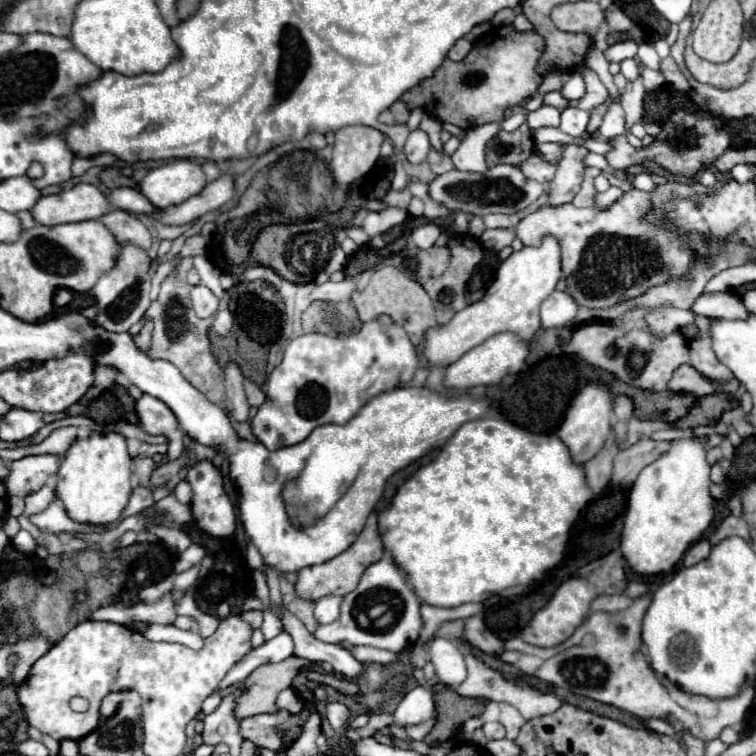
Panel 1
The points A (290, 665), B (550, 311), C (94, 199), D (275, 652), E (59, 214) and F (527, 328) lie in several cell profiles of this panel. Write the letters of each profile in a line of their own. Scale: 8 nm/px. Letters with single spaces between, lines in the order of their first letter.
A
B
C E
D
F

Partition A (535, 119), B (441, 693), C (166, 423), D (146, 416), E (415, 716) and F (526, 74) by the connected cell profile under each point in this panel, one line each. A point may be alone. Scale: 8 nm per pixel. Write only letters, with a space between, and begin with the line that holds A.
A
B
C D
E
F

